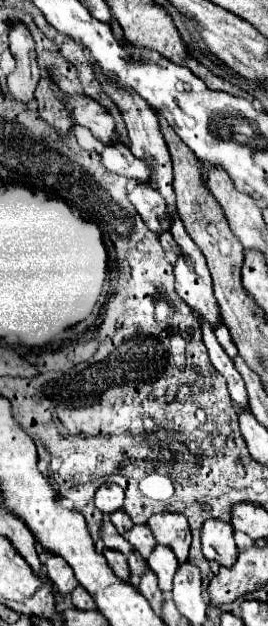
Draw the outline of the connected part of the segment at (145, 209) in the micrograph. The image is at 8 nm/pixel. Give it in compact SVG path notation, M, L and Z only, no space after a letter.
M133 182L127 188L127 198L135 206L135 210L139 212L139 216L143 218L143 222L147 224L149 230L153 230L153 232L169 230L171 220L167 216L165 200L163 200L163 196L159 196L157 190L153 190L149 184Z

